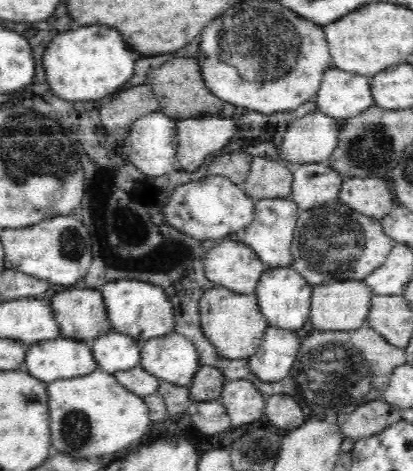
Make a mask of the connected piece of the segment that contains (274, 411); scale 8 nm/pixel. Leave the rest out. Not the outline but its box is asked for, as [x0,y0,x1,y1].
[264,394,303,430]

